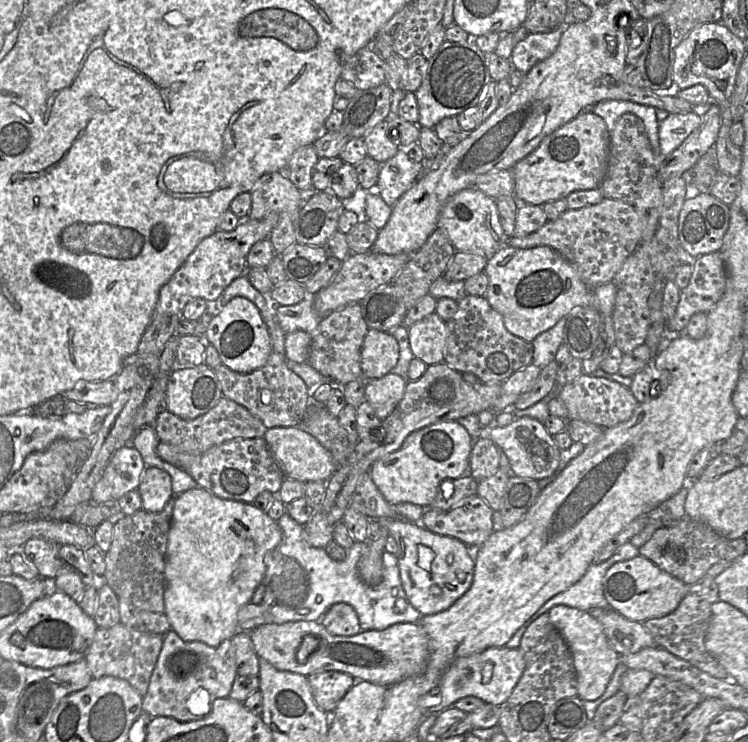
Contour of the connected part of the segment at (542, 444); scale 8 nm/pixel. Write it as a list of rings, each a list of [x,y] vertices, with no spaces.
[[[527,416],[515,418],[505,427],[493,425],[484,434],[507,456],[511,476],[539,481],[551,476],[559,465],[561,450],[553,436],[545,429],[544,424],[534,418]]]

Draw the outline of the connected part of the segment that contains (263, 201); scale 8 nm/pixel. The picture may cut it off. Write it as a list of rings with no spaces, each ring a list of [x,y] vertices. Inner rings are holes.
[[[279,172],[264,175],[250,192],[252,201],[248,214],[249,219],[261,220],[271,213],[277,213],[279,221],[277,226],[269,235],[275,255],[281,256],[291,245],[297,243],[295,237],[295,226],[300,211],[304,206],[305,195],[289,179],[283,177]]]

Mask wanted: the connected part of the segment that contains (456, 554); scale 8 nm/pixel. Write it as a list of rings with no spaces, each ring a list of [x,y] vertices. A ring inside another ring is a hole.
[[[391,518],[377,520],[380,526],[387,528],[400,547],[398,566],[402,586],[409,602],[422,616],[447,610],[469,590],[474,577],[475,548],[456,538],[435,534],[420,523]],[[457,570],[465,573],[463,582],[458,579]]]

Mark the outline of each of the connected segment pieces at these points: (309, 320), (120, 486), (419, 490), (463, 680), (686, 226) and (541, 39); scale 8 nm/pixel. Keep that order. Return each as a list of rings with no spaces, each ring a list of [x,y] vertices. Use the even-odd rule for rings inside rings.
[[[307,294],[305,299],[294,305],[276,305],[277,318],[285,334],[305,331],[313,336],[322,317],[314,307],[315,294]]]
[[[132,445],[119,448],[105,466],[92,492],[95,504],[116,504],[125,494],[139,487],[146,465]]]
[[[457,421],[429,425],[410,433],[399,450],[375,461],[370,475],[389,504],[413,503],[430,508],[443,480],[468,474],[473,444],[473,438]]]
[[[491,647],[480,653],[454,660],[443,674],[438,685],[440,703],[427,710],[427,716],[438,715],[443,710],[468,696],[480,698],[485,703],[500,706],[504,703],[519,682],[524,670],[525,659],[519,648]]]
[[[710,192],[688,194],[678,217],[678,237],[681,248],[694,258],[718,252],[728,229],[729,220],[729,205],[714,197]]]
[[[563,22],[550,32],[527,34],[516,42],[510,58],[512,69],[527,74],[538,62],[550,57],[556,51],[568,25]]]

